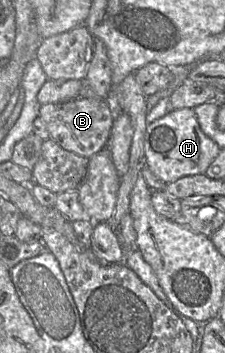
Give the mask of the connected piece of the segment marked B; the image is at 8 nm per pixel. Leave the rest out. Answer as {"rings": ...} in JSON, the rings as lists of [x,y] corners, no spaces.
{"rings":[[[95,96],[41,105],[38,117],[43,120],[50,140],[64,150],[87,159],[106,147],[113,125],[109,102]]]}

